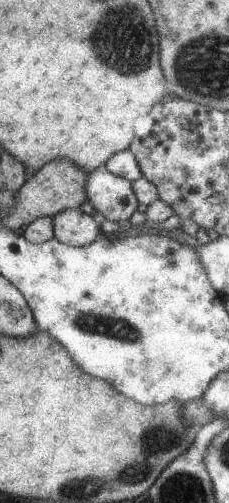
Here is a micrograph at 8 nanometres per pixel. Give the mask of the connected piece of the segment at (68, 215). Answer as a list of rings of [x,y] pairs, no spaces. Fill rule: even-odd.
[[[68,208],[55,216],[55,237],[64,244],[84,246],[100,235],[100,224],[80,208]]]

